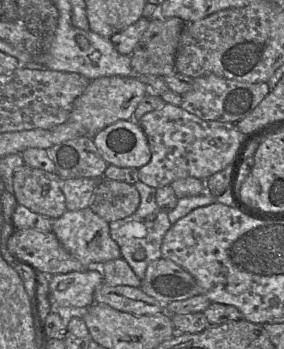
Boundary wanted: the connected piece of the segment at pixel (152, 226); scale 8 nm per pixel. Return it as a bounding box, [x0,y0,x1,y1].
[109,180,218,281]

